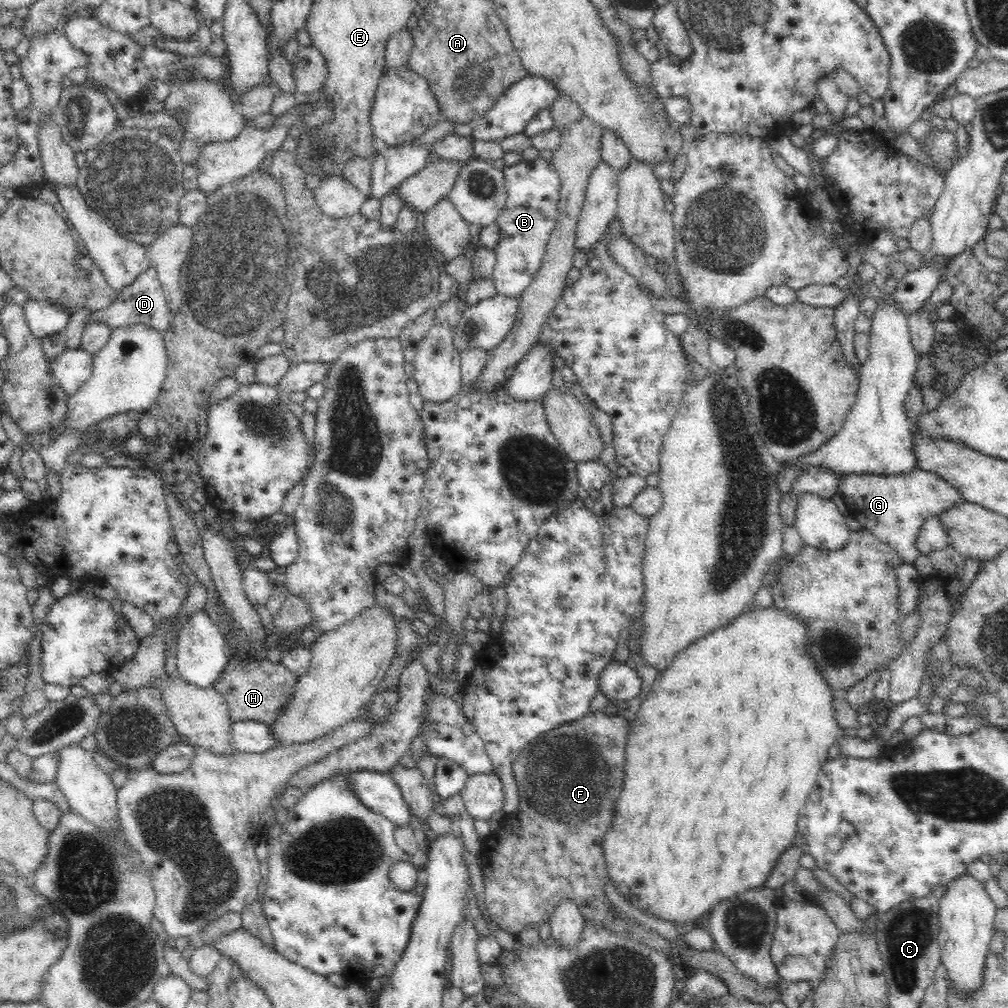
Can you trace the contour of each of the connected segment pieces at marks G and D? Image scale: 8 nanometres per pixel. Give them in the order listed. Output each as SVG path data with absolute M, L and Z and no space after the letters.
M915 469L900 475L842 474L838 495L849 512L860 521L863 529L870 530L880 541L889 544L904 563L914 563L918 549L916 541L922 524L934 514L963 501L963 497L936 474Z
M150 267L140 273L132 284L118 292L116 300L107 309L93 311L89 322L99 320L104 324L109 324L114 329L127 329L134 325L148 325L162 335L172 326L174 319L175 313L169 309L157 272Z

